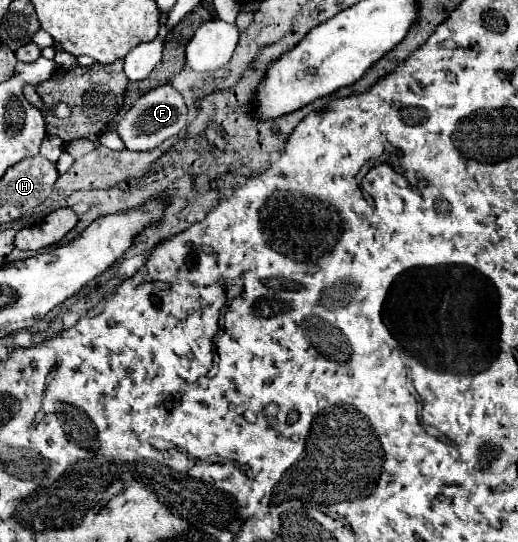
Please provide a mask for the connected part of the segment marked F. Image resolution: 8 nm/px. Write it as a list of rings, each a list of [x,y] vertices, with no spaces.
[[[162,84],[158,88],[152,88],[144,96],[140,96],[134,102],[134,106],[126,112],[126,116],[116,124],[114,130],[122,138],[122,142],[128,150],[134,150],[134,152],[154,150],[166,138],[176,136],[176,134],[182,132],[182,128],[188,122],[186,116],[188,116],[188,108],[182,100],[182,94],[178,94],[178,90],[174,90],[170,84]]]

